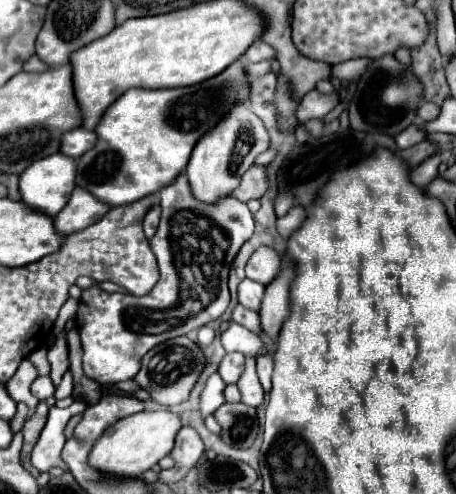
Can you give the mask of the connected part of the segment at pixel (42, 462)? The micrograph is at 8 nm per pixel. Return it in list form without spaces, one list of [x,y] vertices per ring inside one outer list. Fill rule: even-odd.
[[[75,398],[73,404],[67,408],[50,408],[46,425],[32,450],[32,464],[42,470],[48,472],[52,466],[60,466],[60,452],[62,446],[66,442],[64,438],[64,426],[66,422],[74,416],[74,414],[82,414],[88,408],[84,398]]]

